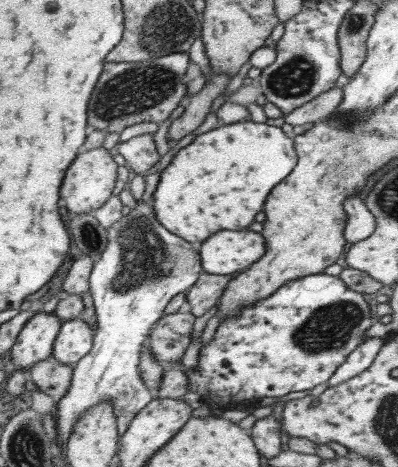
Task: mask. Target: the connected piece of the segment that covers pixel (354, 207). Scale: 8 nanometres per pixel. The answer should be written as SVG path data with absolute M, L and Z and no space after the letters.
M352 196L350 200L344 200L342 207L346 216L343 230L344 241L354 243L370 236L375 228L375 219L362 204L362 200Z

